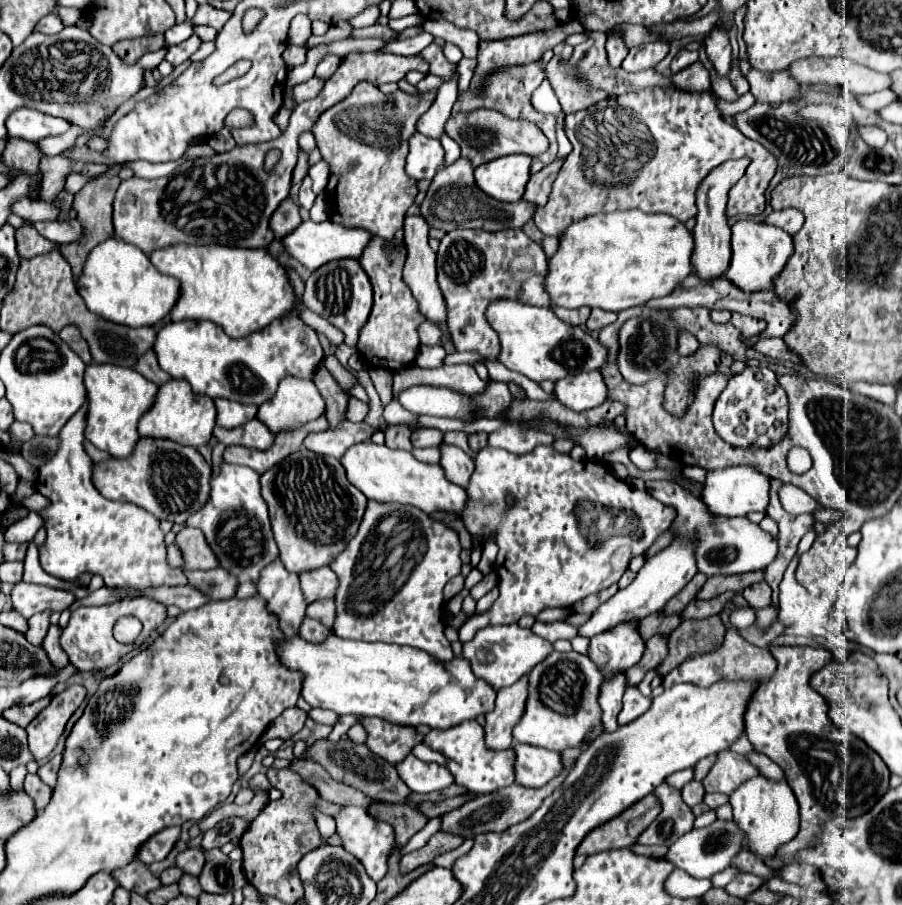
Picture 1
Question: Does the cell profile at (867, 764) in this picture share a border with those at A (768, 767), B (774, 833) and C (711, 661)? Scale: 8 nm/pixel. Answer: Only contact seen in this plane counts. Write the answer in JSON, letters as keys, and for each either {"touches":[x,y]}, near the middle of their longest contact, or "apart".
{"A":{"touches":[773,761]},"B":{"touches":[799,816]},"C":{"touches":[775,666]}}

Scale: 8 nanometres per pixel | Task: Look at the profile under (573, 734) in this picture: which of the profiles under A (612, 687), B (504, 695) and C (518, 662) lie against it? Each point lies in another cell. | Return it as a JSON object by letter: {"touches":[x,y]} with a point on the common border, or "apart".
{"A":{"touches":[600,707]},"B":{"touches":[523,710]},"C":{"touches":[541,661]}}

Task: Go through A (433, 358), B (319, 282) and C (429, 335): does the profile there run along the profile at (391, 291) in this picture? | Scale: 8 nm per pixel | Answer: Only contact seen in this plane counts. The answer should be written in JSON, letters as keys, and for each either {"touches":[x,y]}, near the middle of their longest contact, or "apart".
{"A":{"touches":[418,352]},"B":{"touches":[372,300]},"C":{"touches":[418,333]}}

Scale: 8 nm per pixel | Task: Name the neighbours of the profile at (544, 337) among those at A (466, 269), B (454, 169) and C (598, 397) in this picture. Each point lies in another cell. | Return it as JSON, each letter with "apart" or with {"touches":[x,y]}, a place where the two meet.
{"A":{"touches":[509,299]},"B":"apart","C":{"touches":[578,372]}}

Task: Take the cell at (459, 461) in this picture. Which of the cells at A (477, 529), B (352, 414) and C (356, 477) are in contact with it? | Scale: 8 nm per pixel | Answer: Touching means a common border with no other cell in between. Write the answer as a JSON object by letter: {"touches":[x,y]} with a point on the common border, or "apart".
{"A":{"touches":[471,474]},"B":"apart","C":{"touches":[449,479]}}

